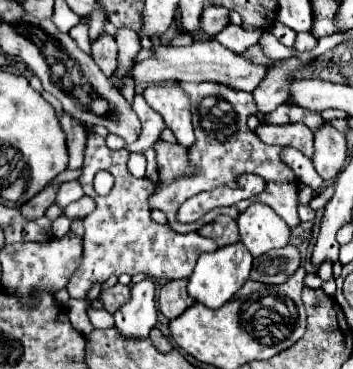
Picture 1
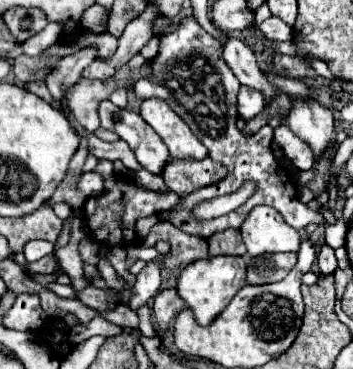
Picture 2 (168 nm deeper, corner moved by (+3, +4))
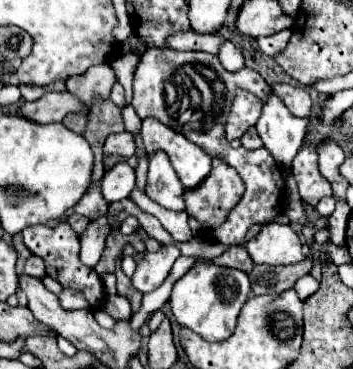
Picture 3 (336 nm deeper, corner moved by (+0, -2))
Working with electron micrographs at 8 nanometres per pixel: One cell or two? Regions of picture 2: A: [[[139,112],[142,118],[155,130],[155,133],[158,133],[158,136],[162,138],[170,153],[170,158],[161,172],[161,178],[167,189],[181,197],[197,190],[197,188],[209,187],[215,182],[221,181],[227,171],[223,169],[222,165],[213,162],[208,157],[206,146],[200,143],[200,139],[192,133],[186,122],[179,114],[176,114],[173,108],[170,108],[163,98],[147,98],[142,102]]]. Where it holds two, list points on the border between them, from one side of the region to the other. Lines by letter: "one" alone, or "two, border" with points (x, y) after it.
A: two, border (170, 157), (181, 158), (191, 156), (195, 159), (207, 157)

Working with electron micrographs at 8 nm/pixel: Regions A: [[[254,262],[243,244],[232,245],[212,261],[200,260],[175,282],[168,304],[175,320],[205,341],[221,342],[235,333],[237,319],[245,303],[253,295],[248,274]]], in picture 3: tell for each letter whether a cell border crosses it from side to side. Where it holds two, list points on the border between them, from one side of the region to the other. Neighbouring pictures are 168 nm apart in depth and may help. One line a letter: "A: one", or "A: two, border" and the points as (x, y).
A: two, border (212, 260), (218, 265), (241, 269), (247, 274)

